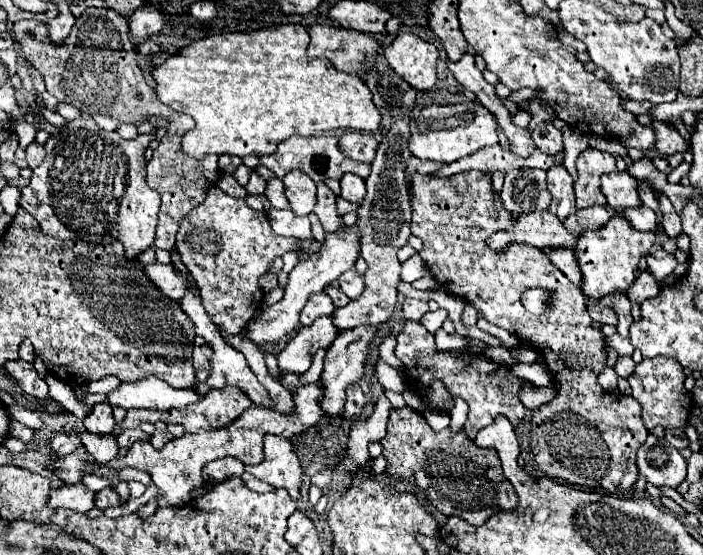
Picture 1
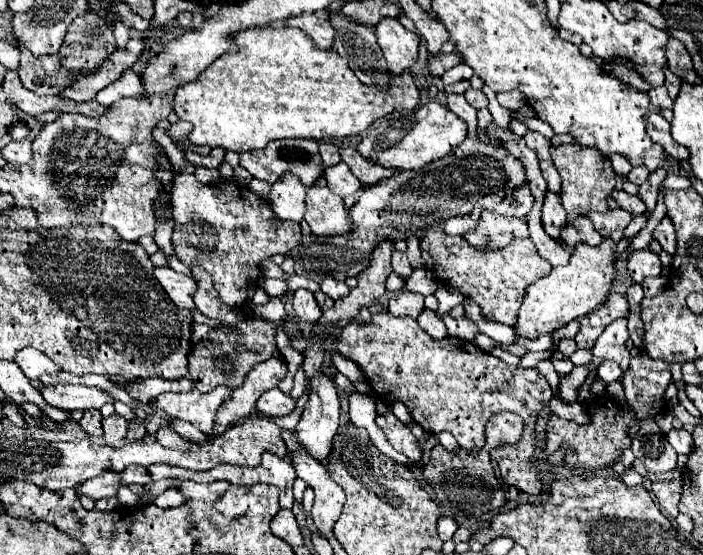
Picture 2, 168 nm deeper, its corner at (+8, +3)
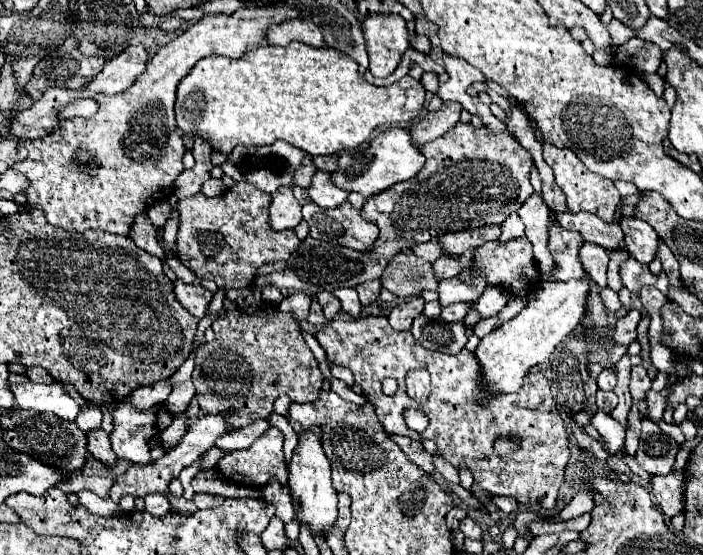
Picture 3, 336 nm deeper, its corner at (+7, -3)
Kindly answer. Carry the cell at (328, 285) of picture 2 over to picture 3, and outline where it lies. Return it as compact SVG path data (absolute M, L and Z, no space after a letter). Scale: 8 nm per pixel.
M320 292L320 294L316 294L316 300L320 302L326 320L334 320L334 318L338 316L338 312L340 312L340 302L338 302L338 298L334 298L334 294L330 294L330 292Z

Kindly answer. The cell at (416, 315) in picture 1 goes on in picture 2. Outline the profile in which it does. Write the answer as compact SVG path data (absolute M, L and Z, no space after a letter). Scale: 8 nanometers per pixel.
M401 290L389 300L389 312L393 316L411 316L417 318L423 310L423 296L413 294L409 290Z

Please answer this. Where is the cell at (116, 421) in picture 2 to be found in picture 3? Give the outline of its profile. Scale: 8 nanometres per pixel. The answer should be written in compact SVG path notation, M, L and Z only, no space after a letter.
M118 404L114 410L112 448L120 460L146 464L150 462L148 440L172 424L172 414L164 404L148 410L136 410L132 404Z

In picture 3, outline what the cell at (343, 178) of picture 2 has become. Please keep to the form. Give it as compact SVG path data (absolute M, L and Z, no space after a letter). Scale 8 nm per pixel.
M316 172L312 176L312 184L308 188L308 196L320 208L336 208L336 206L344 204L346 198L348 198L346 190L338 190L334 186L330 186L328 172Z

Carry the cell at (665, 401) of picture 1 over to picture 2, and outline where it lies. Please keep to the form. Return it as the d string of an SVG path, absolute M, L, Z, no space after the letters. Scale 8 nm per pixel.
M643 354L631 358L621 384L625 388L625 400L639 420L655 418L663 412L669 382L671 370L665 360L653 360Z

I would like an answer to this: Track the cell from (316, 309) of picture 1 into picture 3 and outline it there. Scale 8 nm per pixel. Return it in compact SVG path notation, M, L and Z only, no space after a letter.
M290 292L280 302L280 310L294 314L294 318L298 318L298 320L306 320L306 316L310 312L310 296L304 292Z

